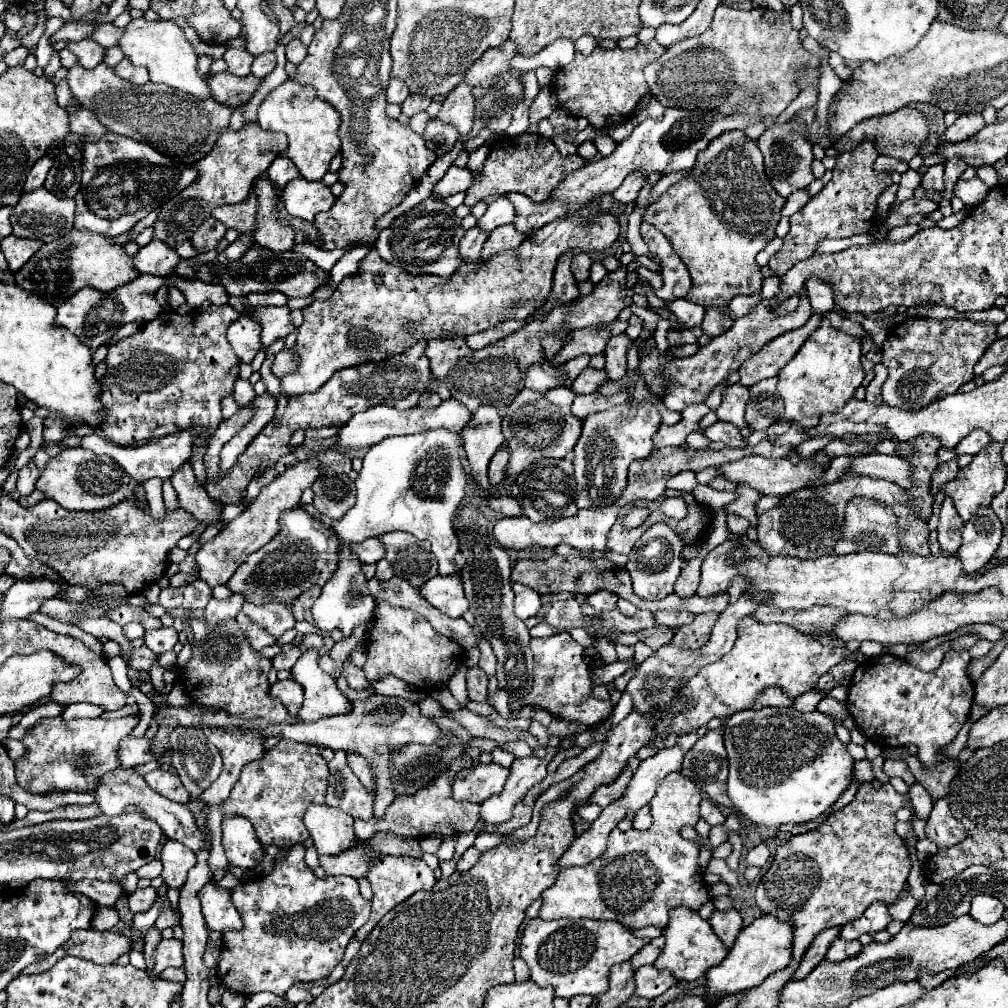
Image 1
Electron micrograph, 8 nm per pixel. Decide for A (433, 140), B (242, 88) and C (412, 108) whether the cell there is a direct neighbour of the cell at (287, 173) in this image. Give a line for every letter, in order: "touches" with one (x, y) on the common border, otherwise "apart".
A: apart
B: apart
C: apart

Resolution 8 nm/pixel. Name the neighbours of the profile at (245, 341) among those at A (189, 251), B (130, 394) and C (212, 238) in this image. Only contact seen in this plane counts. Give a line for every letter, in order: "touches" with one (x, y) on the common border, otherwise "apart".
A: apart
B: touches (229, 342)
C: apart

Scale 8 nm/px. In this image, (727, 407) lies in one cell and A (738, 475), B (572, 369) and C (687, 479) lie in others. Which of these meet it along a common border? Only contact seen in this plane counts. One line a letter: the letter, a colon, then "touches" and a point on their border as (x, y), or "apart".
A: apart
B: apart
C: apart

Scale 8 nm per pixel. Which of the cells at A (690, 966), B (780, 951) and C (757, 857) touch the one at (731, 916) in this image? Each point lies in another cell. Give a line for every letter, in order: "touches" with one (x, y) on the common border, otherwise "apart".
A: touches (717, 935)
B: touches (735, 937)
C: apart

